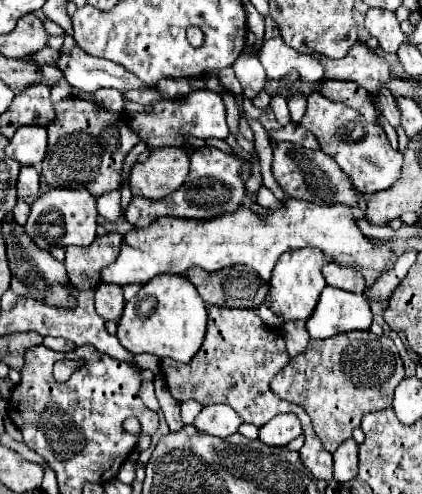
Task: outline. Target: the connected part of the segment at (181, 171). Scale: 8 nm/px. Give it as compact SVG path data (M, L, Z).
M159 147L153 149L145 163L131 169L129 183L133 195L149 199L163 199L181 187L189 171L189 153L185 147Z

